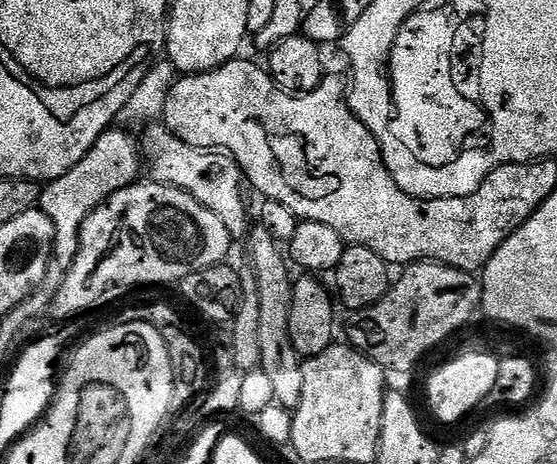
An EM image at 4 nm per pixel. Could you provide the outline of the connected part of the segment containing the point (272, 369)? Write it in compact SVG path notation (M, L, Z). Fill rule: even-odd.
M262 225L256 226L250 232L249 239L250 242L255 242L251 251L255 254L256 265L259 266L257 298L259 301L258 337L261 341L261 361L258 370L264 371L271 378L275 402L280 407L284 407L286 411L294 413L297 405L301 405L301 392L305 390L305 373L303 372L305 359L293 345L293 337L289 337L289 317L295 292L293 274L291 275L292 268L289 266L289 259L284 248L271 238L271 234Z

